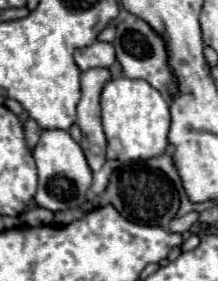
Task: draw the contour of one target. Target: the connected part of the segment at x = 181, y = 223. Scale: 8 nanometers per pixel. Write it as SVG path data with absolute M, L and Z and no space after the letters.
M186 213L186 215L182 215L182 217L176 217L176 219L168 225L168 229L174 231L174 233L184 233L184 231L192 229L192 225L194 225L196 221L198 221L198 213Z

